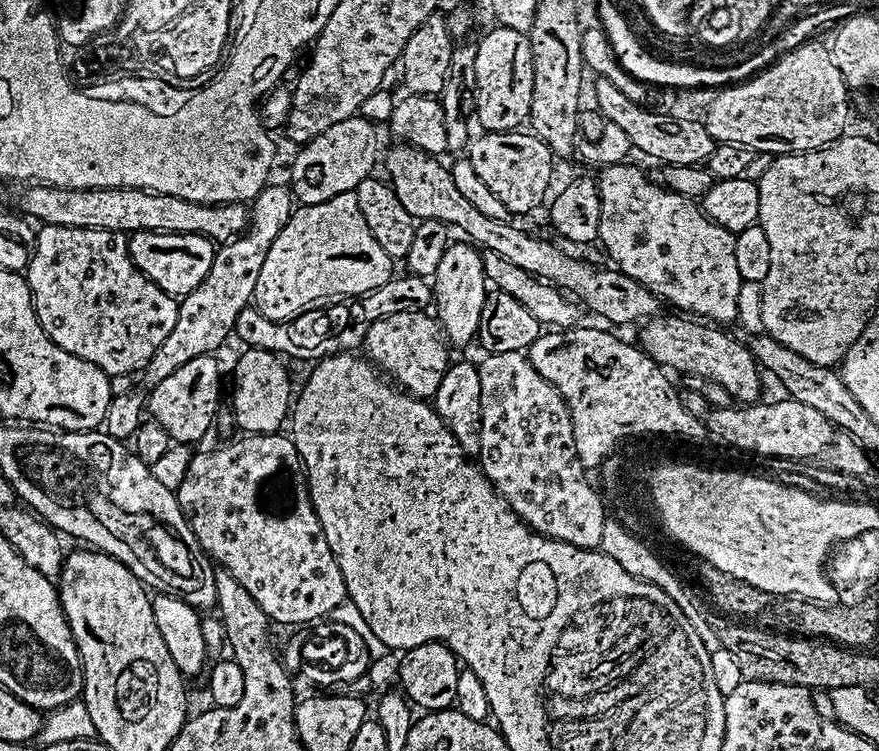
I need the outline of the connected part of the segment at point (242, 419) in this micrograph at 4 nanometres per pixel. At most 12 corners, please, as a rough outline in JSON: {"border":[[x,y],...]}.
{"border":[[245,347],[230,409],[244,434],[276,434],[294,404],[285,361]]}

